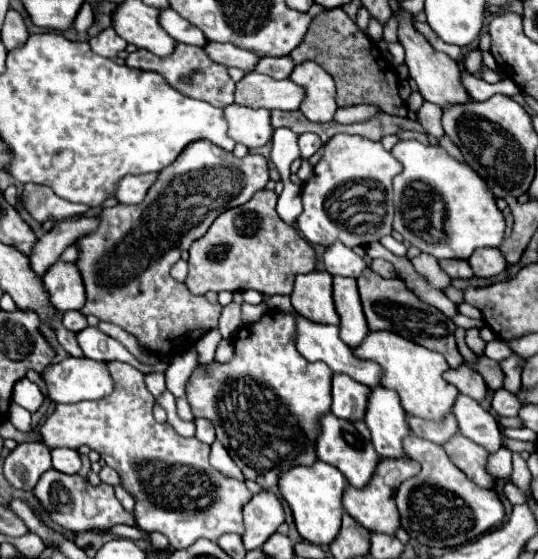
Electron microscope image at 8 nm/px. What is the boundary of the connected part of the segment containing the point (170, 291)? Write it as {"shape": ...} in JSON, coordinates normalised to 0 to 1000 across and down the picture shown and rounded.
{"shape":[[[377,249],[344,263],[333,284],[307,299],[296,313],[299,317],[281,331],[273,352],[258,367],[221,363],[214,370],[191,374],[184,381],[184,410],[143,431],[143,478],[162,517],[162,542],[154,546],[151,560],[177,564],[188,574],[221,581],[292,635],[325,635],[359,621],[381,592],[403,585],[411,546],[392,546],[381,531],[348,521],[344,506],[333,506],[314,492],[318,478],[336,463],[336,449],[351,445],[362,428],[381,420],[388,403],[414,377],[459,363],[478,342],[485,342],[500,324],[500,302],[489,277],[459,274],[444,284],[429,270],[411,270],[411,263]]]}

